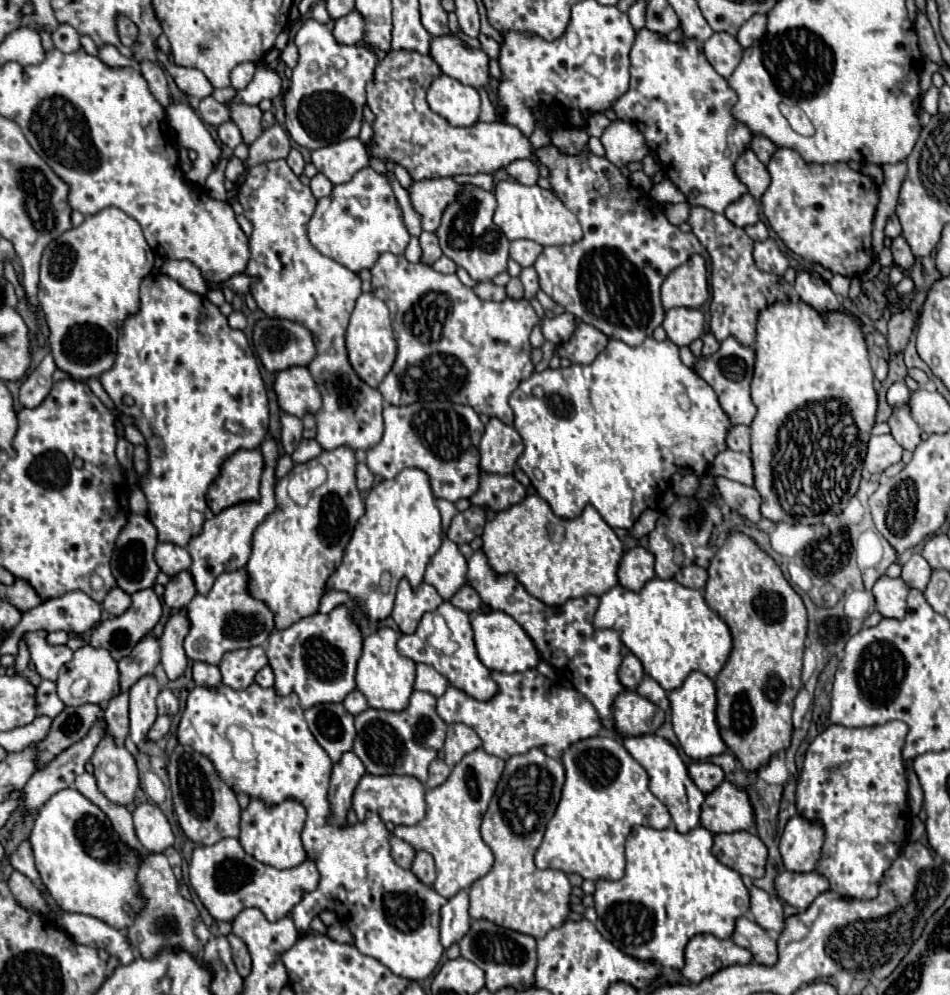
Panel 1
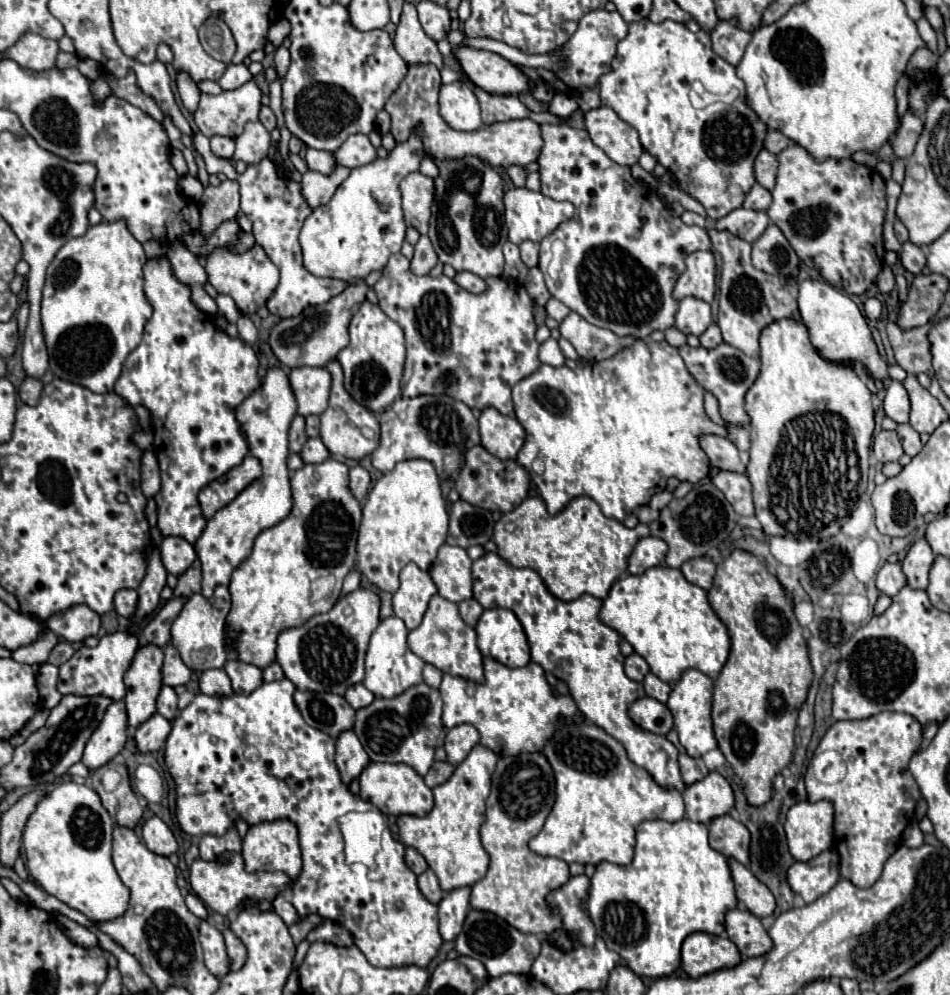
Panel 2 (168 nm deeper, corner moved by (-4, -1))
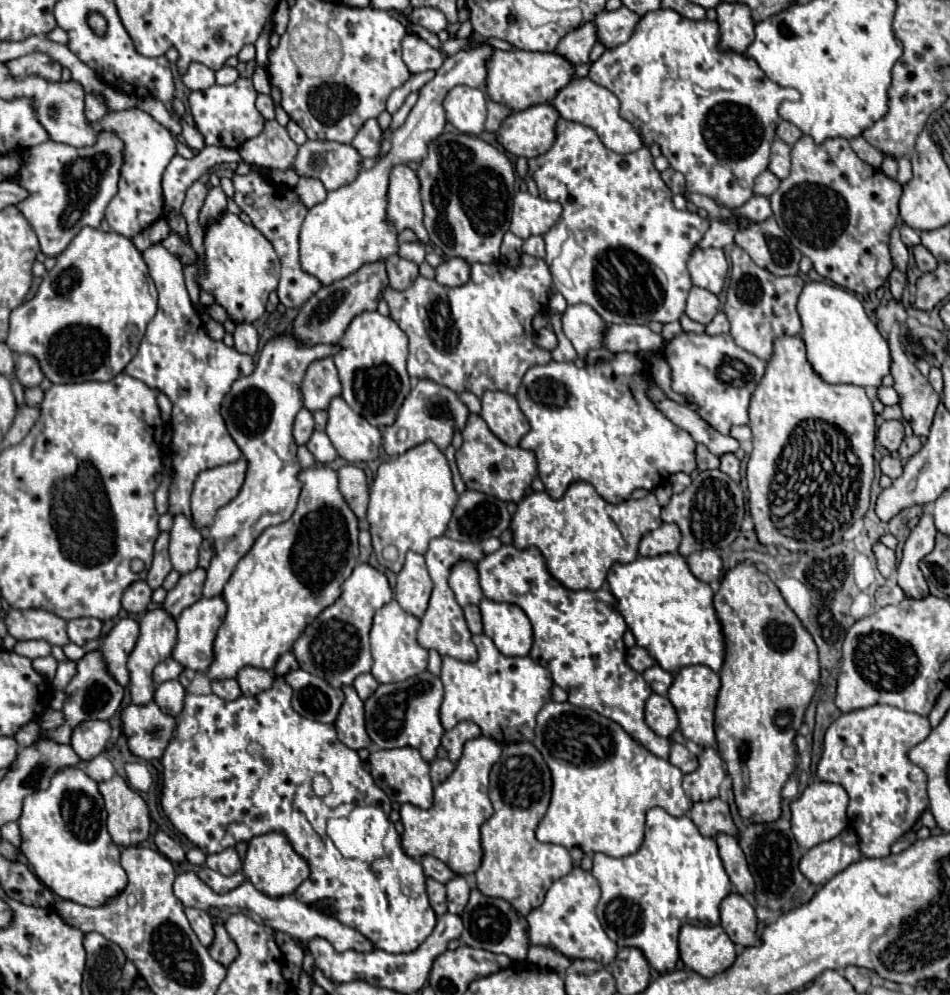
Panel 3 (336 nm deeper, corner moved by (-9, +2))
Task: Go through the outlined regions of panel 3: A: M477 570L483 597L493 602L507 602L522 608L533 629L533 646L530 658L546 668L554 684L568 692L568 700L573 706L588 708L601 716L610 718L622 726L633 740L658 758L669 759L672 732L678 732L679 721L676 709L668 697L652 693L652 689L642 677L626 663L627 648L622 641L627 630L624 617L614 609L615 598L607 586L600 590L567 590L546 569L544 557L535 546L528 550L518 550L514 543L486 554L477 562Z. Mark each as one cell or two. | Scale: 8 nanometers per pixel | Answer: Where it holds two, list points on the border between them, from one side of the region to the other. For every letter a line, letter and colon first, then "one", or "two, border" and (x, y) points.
A: two, border (653, 693), (645, 700), (642, 709), (644, 721), (655, 733), (671, 738)

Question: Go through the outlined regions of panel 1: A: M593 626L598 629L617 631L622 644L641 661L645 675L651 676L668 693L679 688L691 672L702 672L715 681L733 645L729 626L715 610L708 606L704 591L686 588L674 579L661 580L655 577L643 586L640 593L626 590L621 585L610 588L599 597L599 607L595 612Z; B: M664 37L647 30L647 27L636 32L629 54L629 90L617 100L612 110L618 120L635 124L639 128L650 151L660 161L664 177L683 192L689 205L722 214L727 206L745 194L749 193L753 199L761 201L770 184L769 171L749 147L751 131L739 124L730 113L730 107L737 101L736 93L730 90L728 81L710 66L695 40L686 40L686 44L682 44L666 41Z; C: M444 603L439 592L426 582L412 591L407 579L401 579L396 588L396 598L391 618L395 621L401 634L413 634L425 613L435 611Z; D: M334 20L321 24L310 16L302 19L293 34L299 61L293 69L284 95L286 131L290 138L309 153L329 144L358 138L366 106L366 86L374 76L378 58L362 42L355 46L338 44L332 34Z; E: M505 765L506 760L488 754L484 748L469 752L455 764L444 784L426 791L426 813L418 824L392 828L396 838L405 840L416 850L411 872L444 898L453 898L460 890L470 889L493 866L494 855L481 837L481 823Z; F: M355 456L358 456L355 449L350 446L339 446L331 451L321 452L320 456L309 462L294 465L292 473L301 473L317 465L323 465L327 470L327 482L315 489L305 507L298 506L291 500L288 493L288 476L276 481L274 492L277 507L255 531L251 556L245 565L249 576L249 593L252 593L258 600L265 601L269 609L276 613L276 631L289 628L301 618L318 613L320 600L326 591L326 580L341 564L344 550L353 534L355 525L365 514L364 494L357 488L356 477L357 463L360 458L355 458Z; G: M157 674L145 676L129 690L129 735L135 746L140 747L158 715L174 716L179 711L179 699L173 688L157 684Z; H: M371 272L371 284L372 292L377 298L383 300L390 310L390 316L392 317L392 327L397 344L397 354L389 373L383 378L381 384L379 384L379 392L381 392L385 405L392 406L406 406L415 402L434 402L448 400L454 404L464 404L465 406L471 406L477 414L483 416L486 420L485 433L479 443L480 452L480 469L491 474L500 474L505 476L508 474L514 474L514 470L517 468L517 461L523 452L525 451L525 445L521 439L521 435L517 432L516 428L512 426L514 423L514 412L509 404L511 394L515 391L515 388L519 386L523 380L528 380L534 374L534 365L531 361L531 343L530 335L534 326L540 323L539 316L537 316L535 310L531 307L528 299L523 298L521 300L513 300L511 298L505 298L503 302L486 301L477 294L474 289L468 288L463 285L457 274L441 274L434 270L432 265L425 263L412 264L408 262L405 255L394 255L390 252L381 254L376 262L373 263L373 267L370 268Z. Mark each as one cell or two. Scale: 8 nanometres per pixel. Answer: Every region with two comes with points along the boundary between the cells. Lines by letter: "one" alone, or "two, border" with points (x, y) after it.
A: one
B: two, border (748, 145), (733, 164), (734, 174), (748, 192)
C: one
D: one
E: two, border (416, 850), (423, 849), (427, 851), (434, 860), (435, 878), (432, 885)
F: one
G: two, border (161, 685), (155, 699), (158, 714)
H: two, border (487, 419), (497, 417), (511, 425)

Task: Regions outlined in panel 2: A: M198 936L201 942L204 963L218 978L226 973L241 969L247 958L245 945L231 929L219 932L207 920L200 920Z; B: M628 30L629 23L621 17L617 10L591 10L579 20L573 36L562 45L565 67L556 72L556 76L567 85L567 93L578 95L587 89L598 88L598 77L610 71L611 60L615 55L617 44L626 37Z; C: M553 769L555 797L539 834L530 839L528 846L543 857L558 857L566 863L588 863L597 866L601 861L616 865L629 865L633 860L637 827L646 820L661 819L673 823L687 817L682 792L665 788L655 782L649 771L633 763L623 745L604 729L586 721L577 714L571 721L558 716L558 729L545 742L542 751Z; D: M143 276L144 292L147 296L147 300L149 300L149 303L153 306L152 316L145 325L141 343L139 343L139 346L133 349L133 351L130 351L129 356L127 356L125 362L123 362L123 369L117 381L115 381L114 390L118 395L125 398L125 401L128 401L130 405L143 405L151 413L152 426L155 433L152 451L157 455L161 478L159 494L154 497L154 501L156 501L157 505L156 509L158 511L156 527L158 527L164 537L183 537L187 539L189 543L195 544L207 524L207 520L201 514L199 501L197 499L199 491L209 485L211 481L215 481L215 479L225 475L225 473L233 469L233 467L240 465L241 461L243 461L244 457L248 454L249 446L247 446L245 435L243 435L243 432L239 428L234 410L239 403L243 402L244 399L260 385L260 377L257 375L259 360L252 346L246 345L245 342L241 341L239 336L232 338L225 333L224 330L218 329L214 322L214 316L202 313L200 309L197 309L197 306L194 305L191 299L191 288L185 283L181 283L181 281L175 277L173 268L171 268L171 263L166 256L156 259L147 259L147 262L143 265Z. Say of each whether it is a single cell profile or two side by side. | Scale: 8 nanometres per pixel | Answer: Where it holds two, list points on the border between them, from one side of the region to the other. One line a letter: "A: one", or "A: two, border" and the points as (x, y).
A: two, border (222, 932), (221, 936), (224, 941), (228, 967), (230, 969)
B: one
C: one
D: one

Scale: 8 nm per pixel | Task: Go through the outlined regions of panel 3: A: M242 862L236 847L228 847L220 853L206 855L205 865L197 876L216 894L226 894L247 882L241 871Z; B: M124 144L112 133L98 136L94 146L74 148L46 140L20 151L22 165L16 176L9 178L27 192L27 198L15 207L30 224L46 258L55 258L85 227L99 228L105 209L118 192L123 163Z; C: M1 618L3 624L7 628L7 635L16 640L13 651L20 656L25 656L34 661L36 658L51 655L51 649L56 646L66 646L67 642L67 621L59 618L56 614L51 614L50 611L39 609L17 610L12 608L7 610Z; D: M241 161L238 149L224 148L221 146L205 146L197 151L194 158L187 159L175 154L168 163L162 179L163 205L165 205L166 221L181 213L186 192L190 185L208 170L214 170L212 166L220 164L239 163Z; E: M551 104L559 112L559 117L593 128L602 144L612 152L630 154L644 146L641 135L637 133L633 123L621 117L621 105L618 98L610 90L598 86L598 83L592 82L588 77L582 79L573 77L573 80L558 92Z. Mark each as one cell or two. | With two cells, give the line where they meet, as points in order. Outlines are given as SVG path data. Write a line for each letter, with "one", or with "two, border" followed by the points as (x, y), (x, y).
A: two, border (205, 865), (226, 875), (240, 871)
B: one
C: two, border (16, 643), (28, 639), (45, 639), (52, 646)
D: one
E: one

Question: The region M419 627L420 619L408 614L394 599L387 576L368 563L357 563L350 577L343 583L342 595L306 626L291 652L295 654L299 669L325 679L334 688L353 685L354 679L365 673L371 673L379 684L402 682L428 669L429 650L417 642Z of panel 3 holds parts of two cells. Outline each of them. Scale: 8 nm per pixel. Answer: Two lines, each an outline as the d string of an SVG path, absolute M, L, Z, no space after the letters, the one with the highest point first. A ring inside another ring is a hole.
M357 563L354 571L343 583L343 593L338 600L322 610L321 614L313 620L309 626L302 631L291 652L299 664L299 669L309 672L314 676L325 679L334 688L353 685L354 679L360 674L371 673L373 658L371 655L371 644L369 632L372 629L373 618L376 612L394 599L393 590L385 576L377 568L368 563Z
M396 599L388 602L376 612L372 629L369 632L369 641L373 658L371 674L379 684L402 682L407 678L422 674L422 671L427 671L429 650L425 650L417 642L417 628L419 627L420 619L408 614L398 605Z

